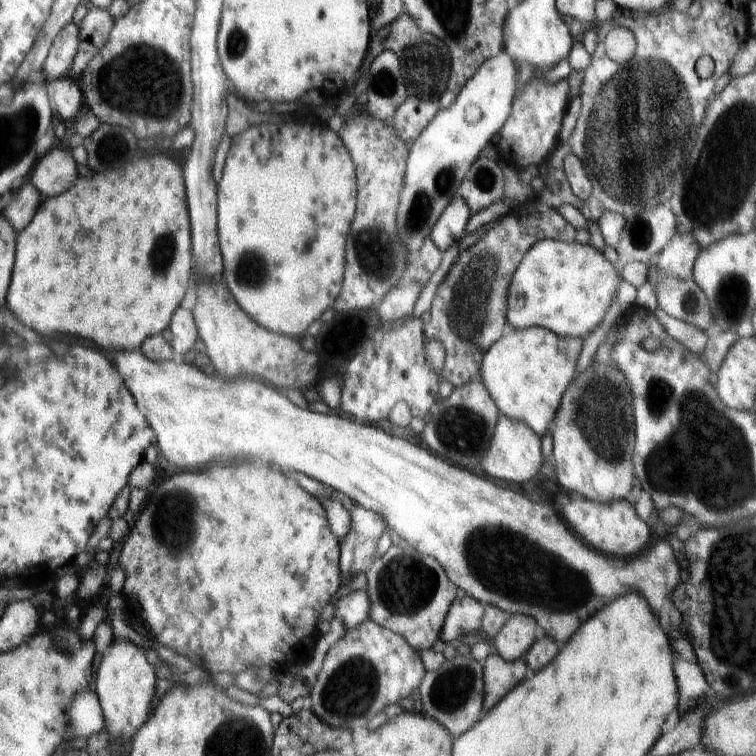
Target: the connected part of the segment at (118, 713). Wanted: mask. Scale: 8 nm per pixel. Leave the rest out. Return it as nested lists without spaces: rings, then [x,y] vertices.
[[[114,639],[102,656],[94,681],[94,691],[103,710],[106,729],[117,741],[130,740],[148,720],[152,711],[150,702],[156,694],[156,679],[155,670],[146,659],[142,648],[138,648],[128,639]]]

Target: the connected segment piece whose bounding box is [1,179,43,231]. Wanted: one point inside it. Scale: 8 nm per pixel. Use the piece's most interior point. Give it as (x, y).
(21, 210)

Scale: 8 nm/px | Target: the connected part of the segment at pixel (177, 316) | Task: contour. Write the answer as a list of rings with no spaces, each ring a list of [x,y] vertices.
[[[178,307],[171,316],[169,328],[172,335],[170,344],[174,352],[185,354],[194,349],[199,334],[191,311]]]

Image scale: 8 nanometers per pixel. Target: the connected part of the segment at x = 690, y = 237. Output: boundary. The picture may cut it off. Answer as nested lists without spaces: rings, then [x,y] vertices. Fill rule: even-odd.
[[[677,232],[654,258],[654,267],[675,277],[692,279],[699,250],[699,242],[692,233]]]

